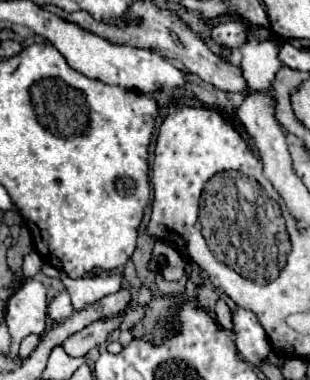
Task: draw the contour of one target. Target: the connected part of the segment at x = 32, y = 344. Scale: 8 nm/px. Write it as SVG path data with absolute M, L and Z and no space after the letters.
M30 334L30 336L26 336L26 338L22 340L22 344L20 344L20 354L18 354L18 358L26 358L26 356L30 356L30 352L38 346L38 342L40 342L40 336L38 336L38 334Z

